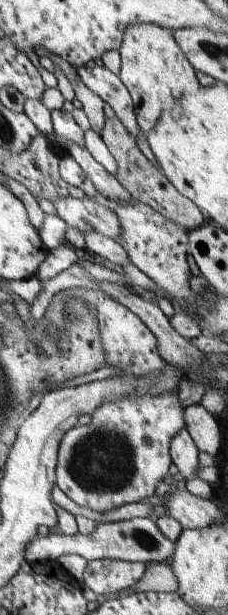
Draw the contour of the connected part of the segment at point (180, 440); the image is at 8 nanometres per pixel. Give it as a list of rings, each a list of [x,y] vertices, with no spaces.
[[[185,426],[172,437],[170,454],[173,463],[178,467],[179,473],[186,482],[197,477],[196,471],[199,465],[197,455],[199,455],[199,452]]]

